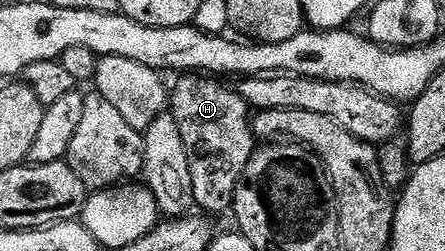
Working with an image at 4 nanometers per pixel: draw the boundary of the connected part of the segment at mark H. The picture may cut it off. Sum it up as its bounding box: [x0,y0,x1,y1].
[171,73,255,216]

